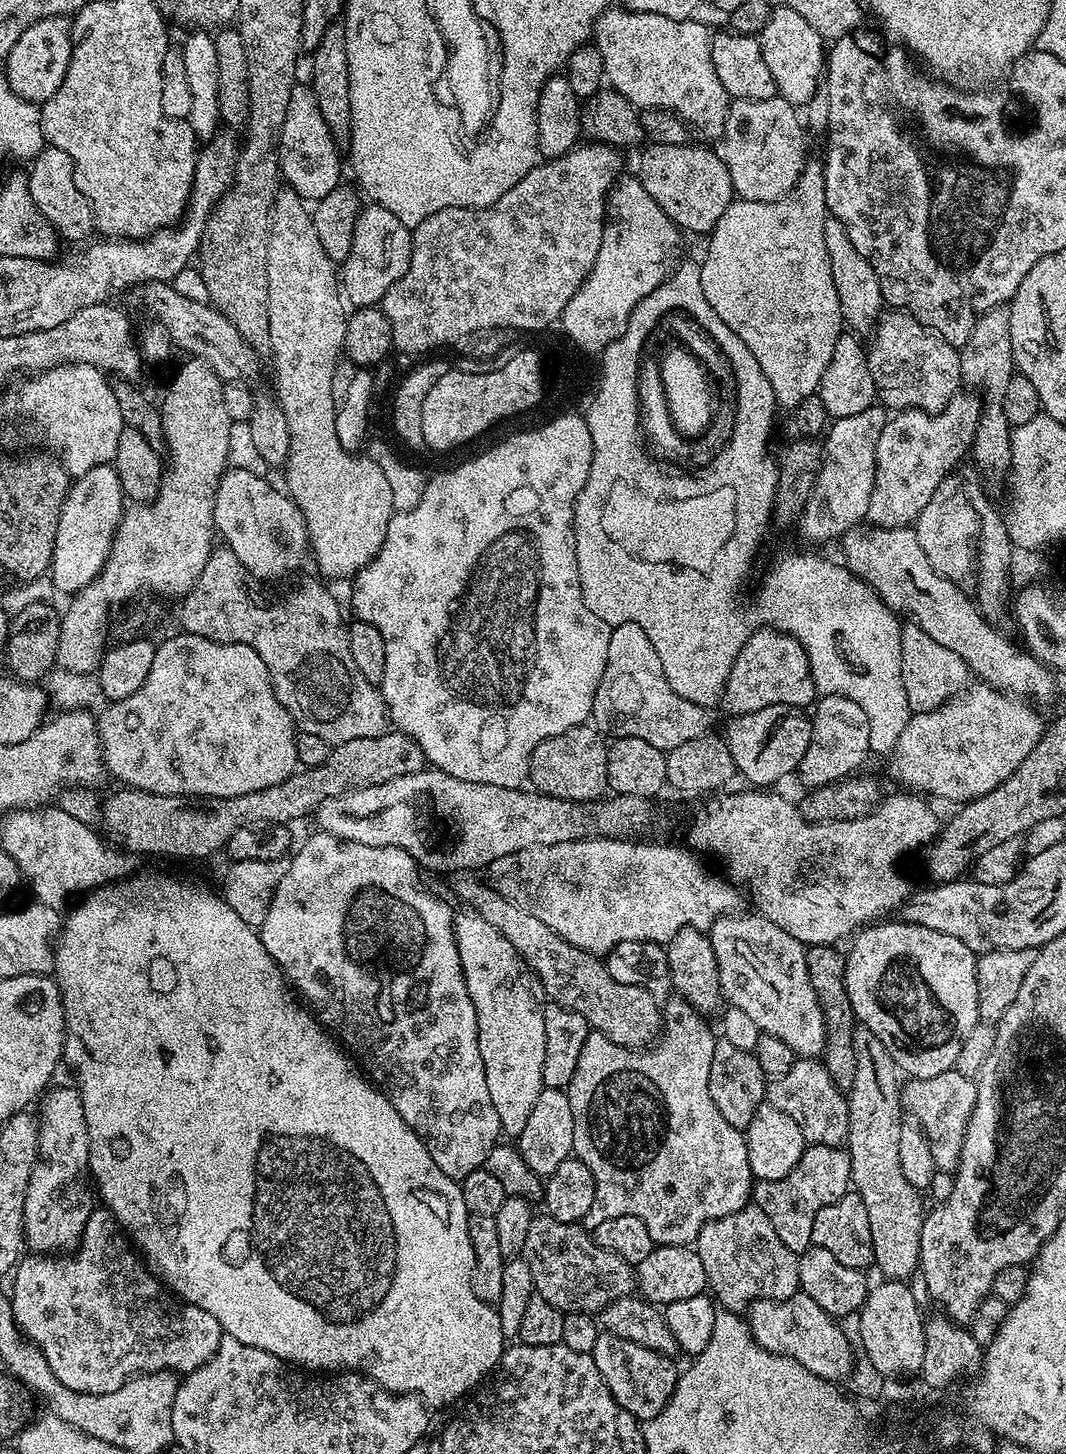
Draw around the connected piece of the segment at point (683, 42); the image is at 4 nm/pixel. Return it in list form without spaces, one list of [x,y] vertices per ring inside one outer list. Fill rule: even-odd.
[[[623,6],[605,7],[605,10],[596,19],[594,29],[594,43],[597,50],[602,54],[602,66],[604,67],[604,79],[618,94],[622,94],[631,104],[638,110],[663,109],[665,112],[671,113],[673,116],[681,119],[688,126],[697,128],[704,136],[719,137],[724,130],[724,123],[728,117],[728,105],[730,97],[728,91],[722,86],[722,82],[718,82],[718,74],[714,74],[714,62],[712,61],[712,37],[713,33],[708,32],[708,28],[704,24],[699,24],[699,19],[691,20],[671,20],[668,16],[662,14],[646,14],[645,12],[631,12]]]

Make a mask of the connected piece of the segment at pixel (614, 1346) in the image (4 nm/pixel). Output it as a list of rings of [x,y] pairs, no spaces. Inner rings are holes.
[[[601,1331],[598,1342],[594,1342],[591,1352],[598,1374],[606,1382],[610,1394],[628,1413],[641,1422],[653,1420],[670,1402],[678,1379],[678,1368],[675,1368],[669,1357],[645,1346],[618,1338],[608,1331]]]

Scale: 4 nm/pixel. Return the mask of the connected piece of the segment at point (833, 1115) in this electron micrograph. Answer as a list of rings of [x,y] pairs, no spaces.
[[[796,1058],[786,1074],[771,1077],[766,1084],[766,1103],[778,1106],[782,1114],[790,1114],[790,1118],[798,1122],[808,1144],[840,1146],[847,1141],[850,1126],[848,1097],[830,1078],[819,1059]]]

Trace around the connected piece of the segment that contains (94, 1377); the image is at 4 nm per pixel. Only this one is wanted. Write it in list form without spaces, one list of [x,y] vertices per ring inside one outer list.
[[[103,1206],[93,1207],[80,1245],[71,1254],[25,1255],[17,1263],[11,1280],[10,1299],[20,1332],[29,1344],[42,1350],[61,1385],[81,1397],[110,1394],[145,1372],[187,1374],[206,1363],[220,1345],[218,1318],[198,1310],[198,1306],[185,1304],[165,1288]]]

